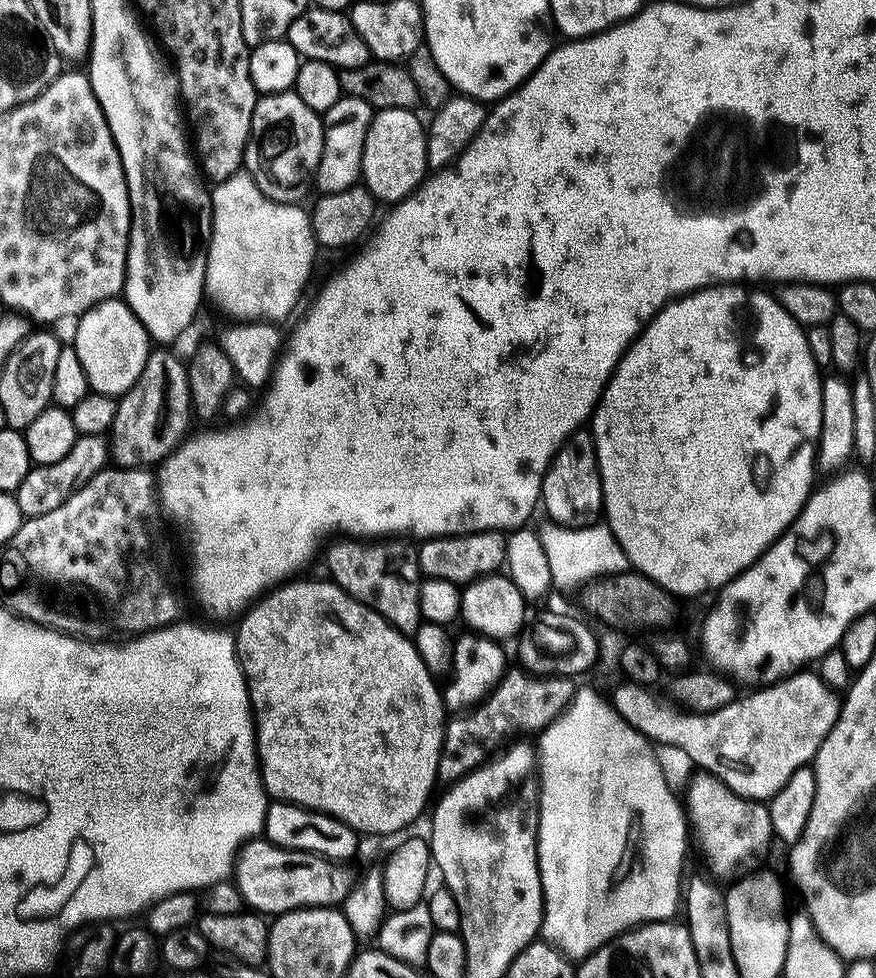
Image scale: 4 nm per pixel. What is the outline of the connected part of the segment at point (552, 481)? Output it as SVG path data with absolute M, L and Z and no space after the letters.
M581 430L574 433L567 444L556 453L552 464L544 472L540 498L542 508L548 511L547 519L562 528L587 528L601 519L604 495L591 431Z

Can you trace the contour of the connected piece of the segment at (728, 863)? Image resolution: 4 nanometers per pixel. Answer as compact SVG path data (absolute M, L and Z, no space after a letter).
M702 770L694 774L684 797L684 809L691 835L696 835L695 847L697 844L704 855L705 866L713 872L711 875L717 881L727 882L757 871L763 865L760 863L768 847L774 844L767 803L735 796L712 773Z

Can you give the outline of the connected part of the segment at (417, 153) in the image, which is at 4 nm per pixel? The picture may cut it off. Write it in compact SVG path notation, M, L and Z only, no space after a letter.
M382 108L373 115L366 130L366 142L362 146L360 174L363 187L367 188L377 201L403 201L425 183L429 171L426 158L426 124L416 117L410 108Z

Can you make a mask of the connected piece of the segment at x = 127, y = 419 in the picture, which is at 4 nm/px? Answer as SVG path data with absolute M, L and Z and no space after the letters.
M168 350L149 351L148 361L129 392L119 397L110 429L110 460L121 468L148 468L159 465L185 439L188 419L193 419L192 395L188 389L188 370L185 361L171 356Z

